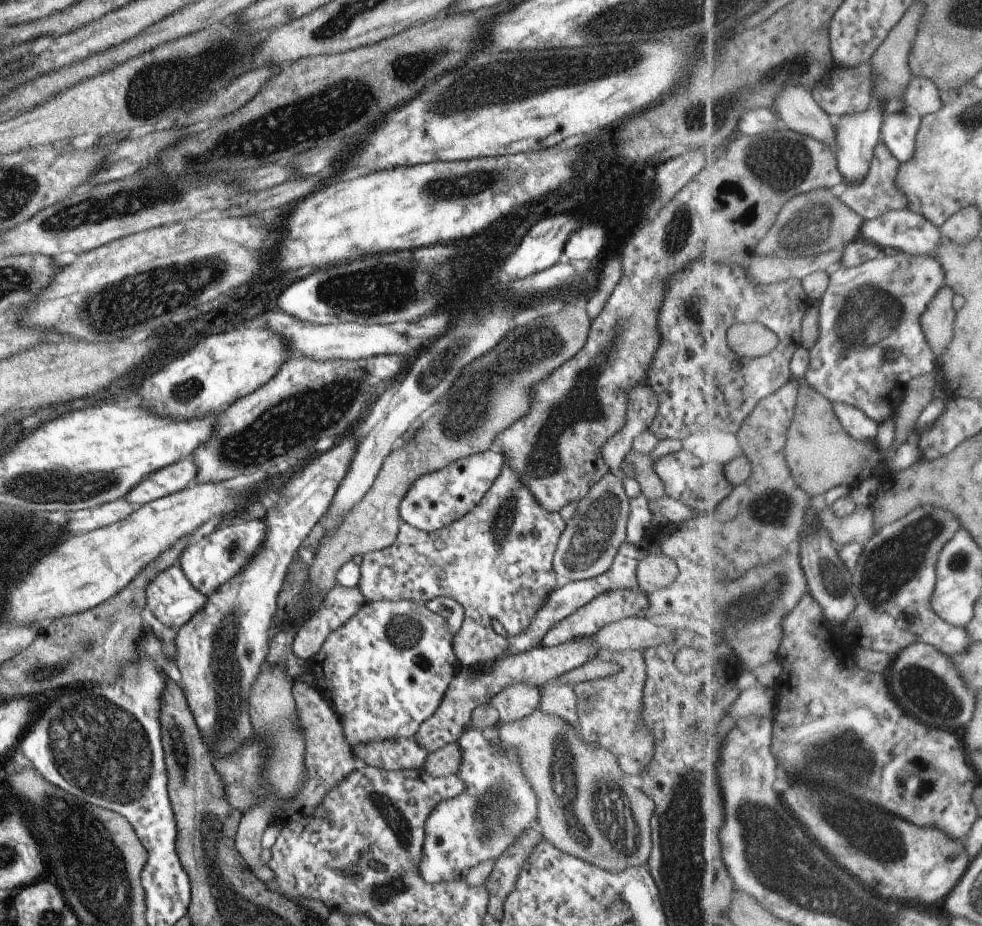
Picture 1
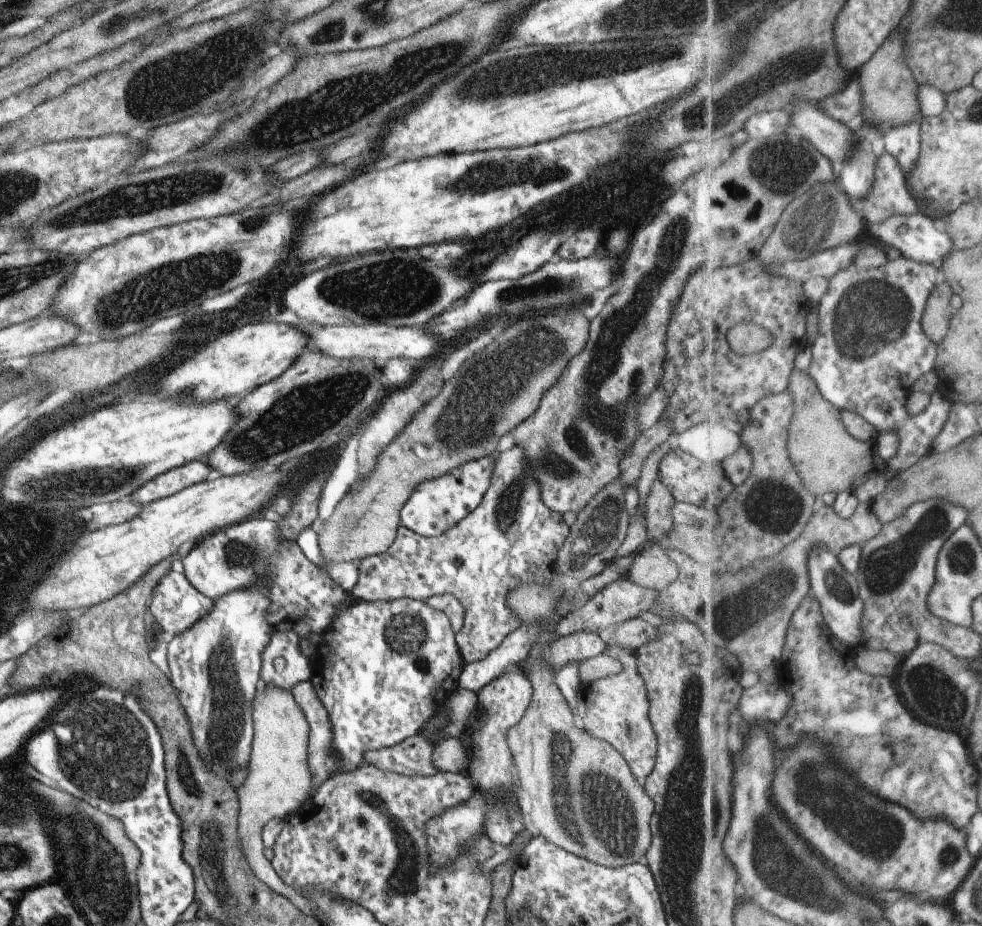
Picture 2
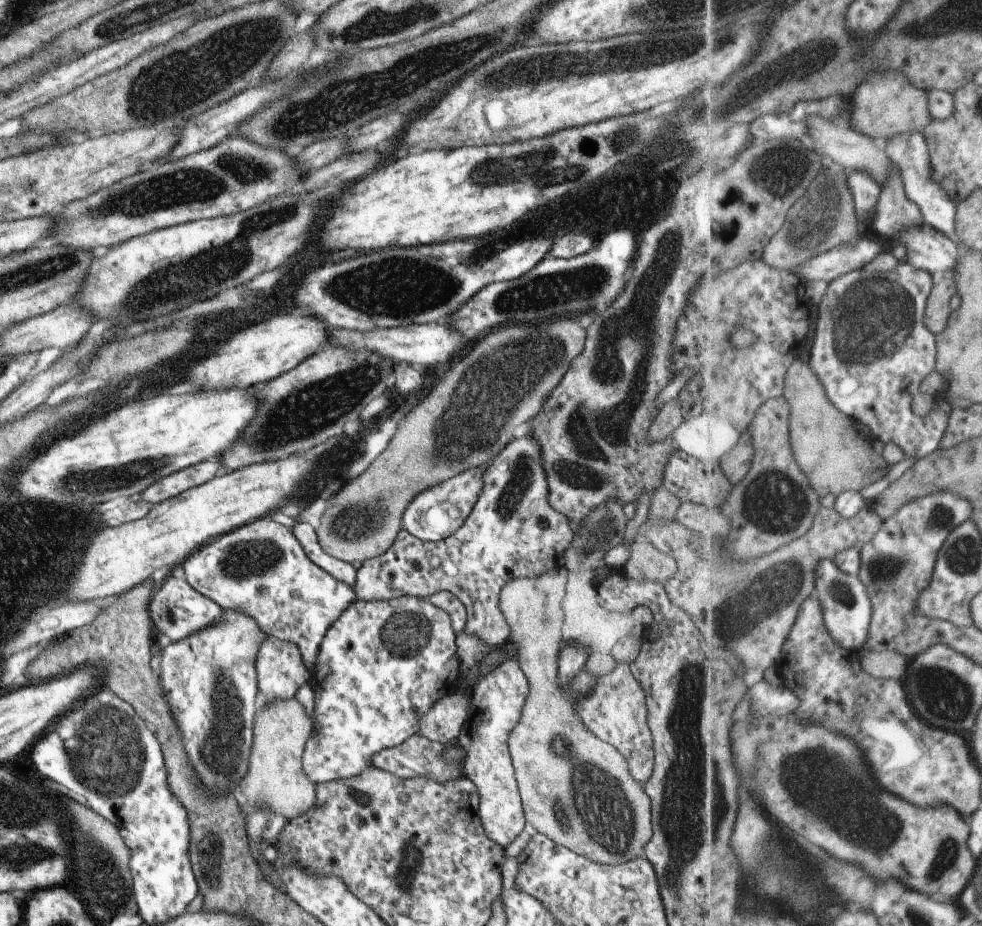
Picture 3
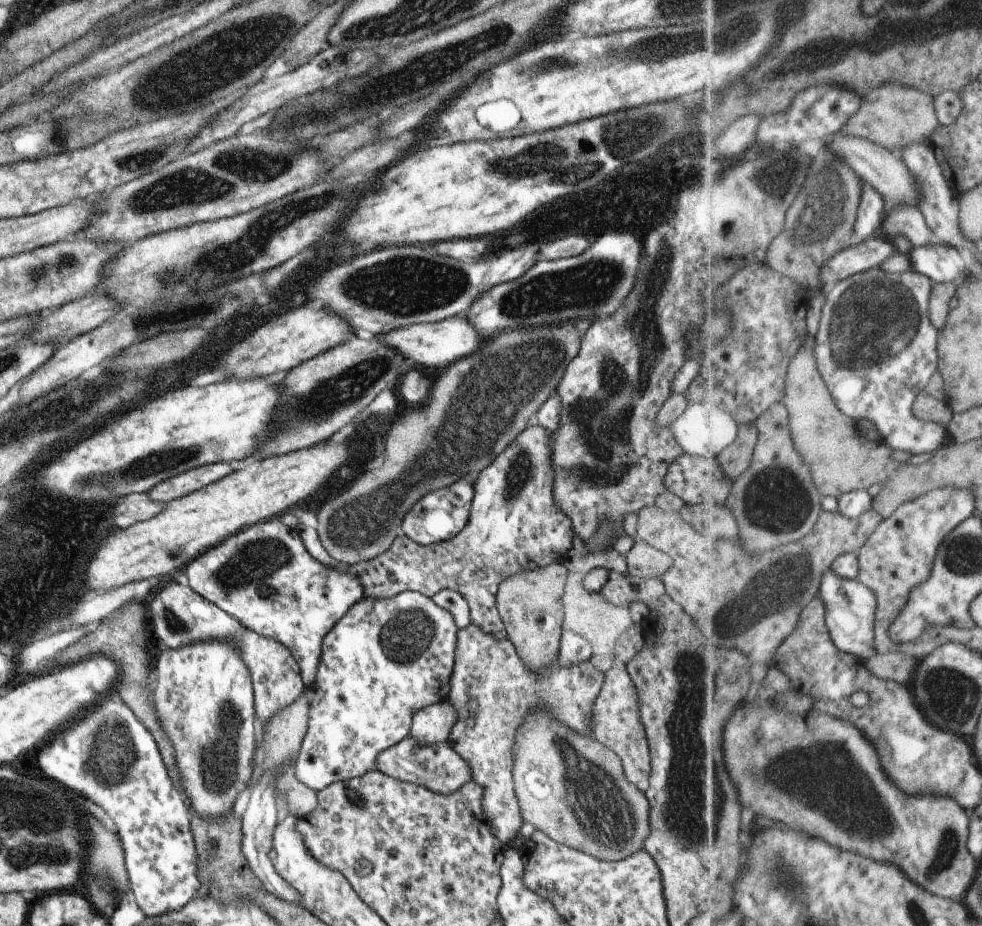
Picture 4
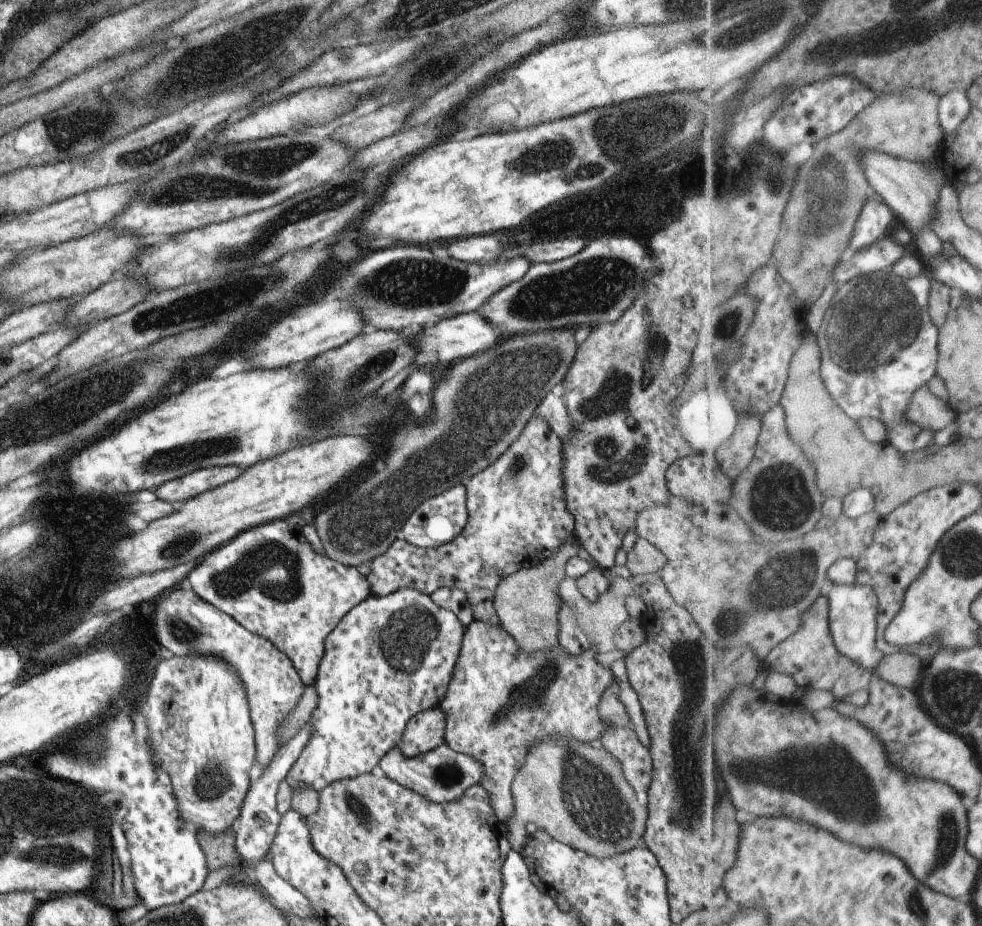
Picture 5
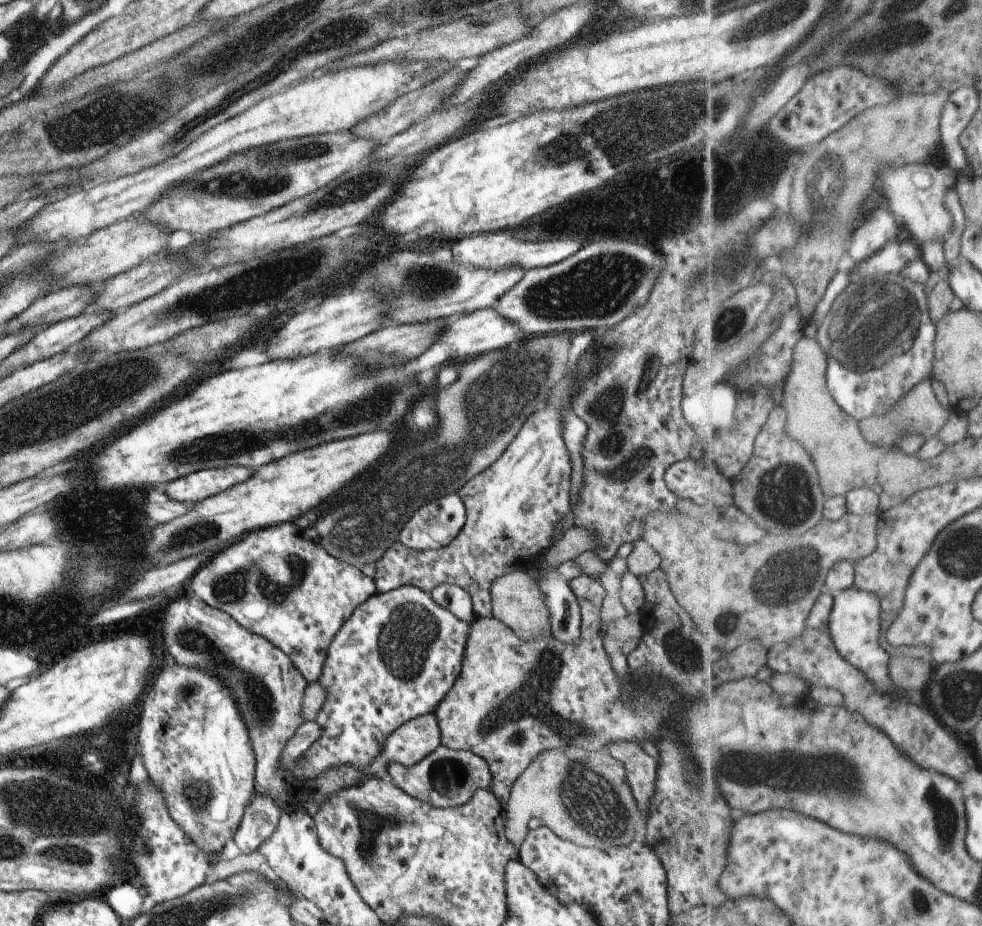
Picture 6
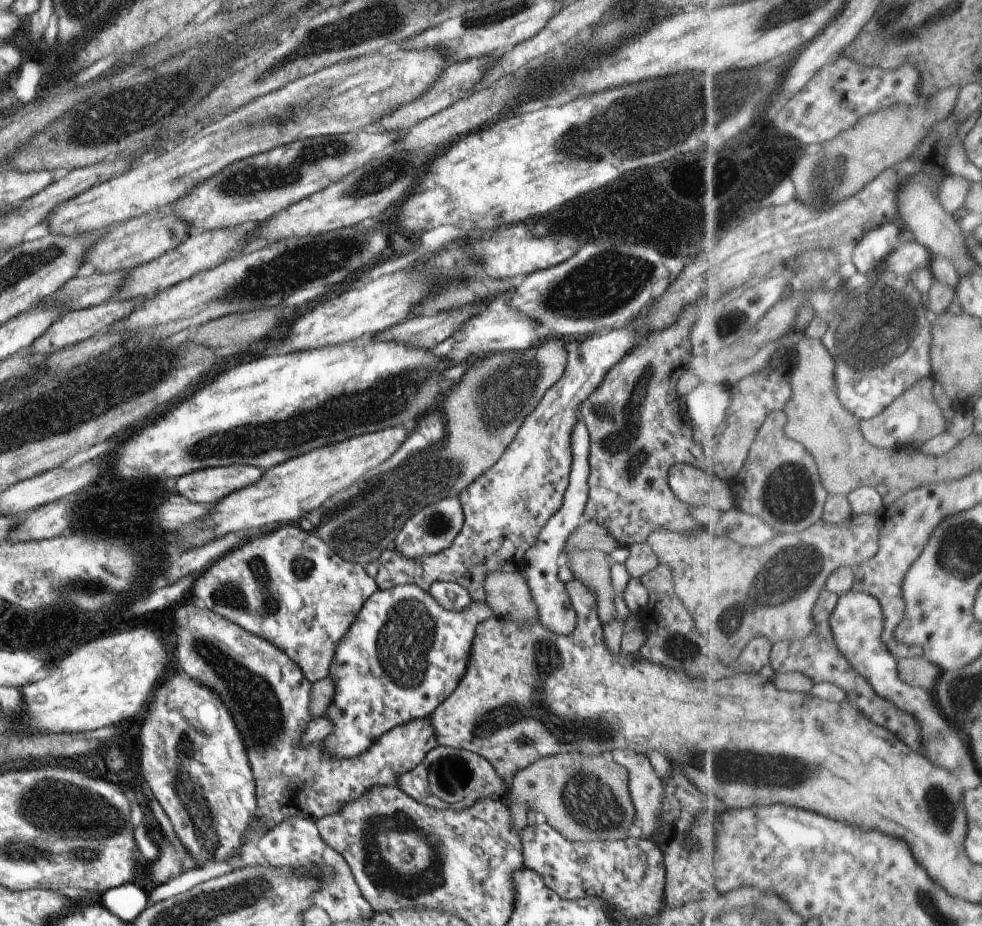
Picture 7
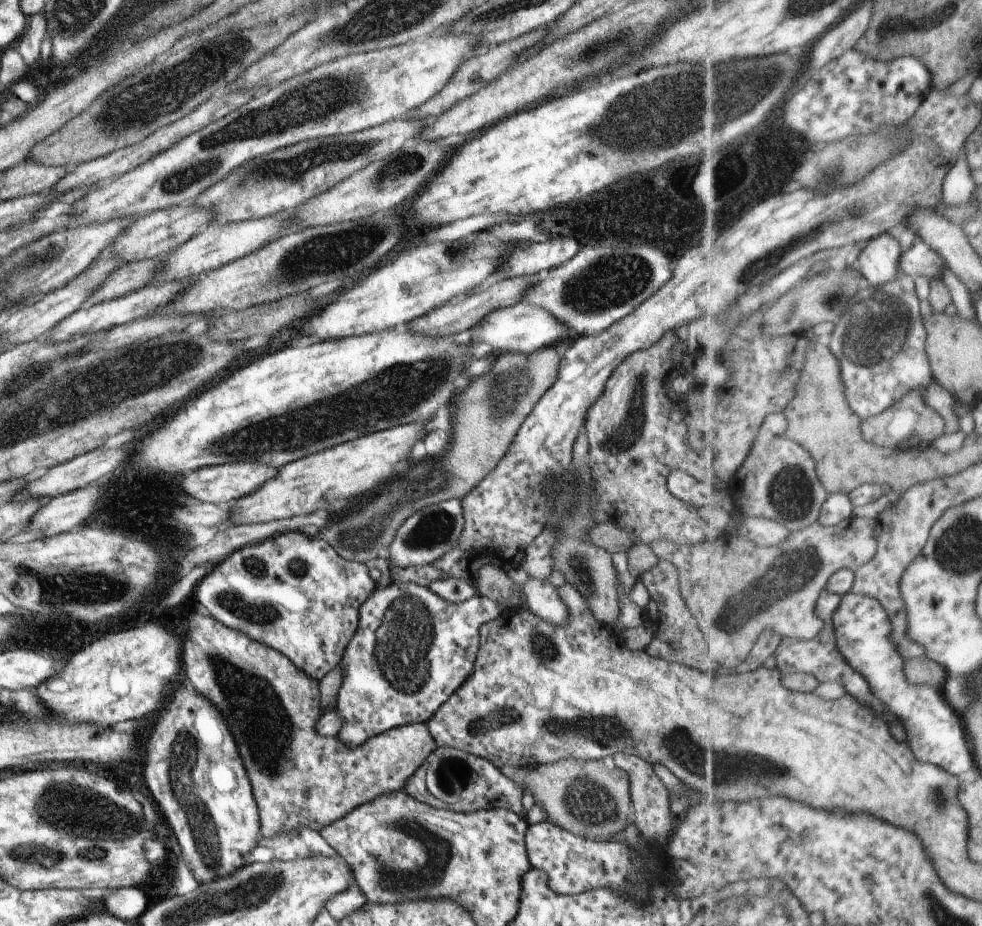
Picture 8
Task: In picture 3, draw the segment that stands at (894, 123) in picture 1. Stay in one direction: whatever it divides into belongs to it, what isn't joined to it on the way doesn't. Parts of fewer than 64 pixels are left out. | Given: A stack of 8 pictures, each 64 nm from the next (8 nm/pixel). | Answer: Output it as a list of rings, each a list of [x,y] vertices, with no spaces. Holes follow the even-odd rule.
[[[905,132],[901,136],[895,136],[891,140],[887,140],[885,149],[889,158],[900,168],[902,178],[904,179],[905,191],[909,198],[919,205],[923,213],[924,224],[933,226],[939,232],[954,238],[955,228],[955,212],[957,212],[957,204],[951,200],[951,196],[945,192],[945,188],[935,180],[935,170],[931,164],[929,145],[927,139],[921,132]]]

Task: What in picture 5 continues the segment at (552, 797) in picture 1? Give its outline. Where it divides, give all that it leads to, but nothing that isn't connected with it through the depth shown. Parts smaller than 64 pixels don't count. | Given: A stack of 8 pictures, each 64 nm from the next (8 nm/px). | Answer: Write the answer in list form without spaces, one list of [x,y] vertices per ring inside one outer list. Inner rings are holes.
[[[571,536],[541,564],[515,571],[497,583],[492,604],[499,625],[515,640],[517,648],[523,654],[535,654],[547,647],[558,645],[557,610],[559,610],[560,584],[566,577],[563,567],[569,558],[577,554],[579,546],[576,537]],[[561,734],[545,736],[541,742],[529,748],[523,764],[513,776],[510,792],[515,810],[513,816],[509,816],[505,835],[510,848],[517,853],[522,850],[523,827],[528,822],[547,832],[553,840],[590,855],[597,856],[603,852],[607,858],[611,858],[612,854],[629,852],[641,843],[647,815],[644,803],[627,784],[621,763],[598,743],[583,744],[575,738],[563,738]]]

